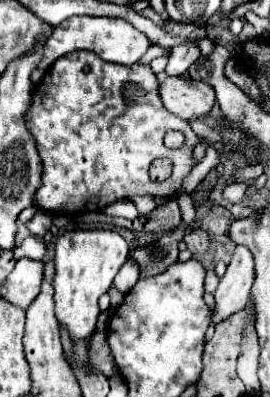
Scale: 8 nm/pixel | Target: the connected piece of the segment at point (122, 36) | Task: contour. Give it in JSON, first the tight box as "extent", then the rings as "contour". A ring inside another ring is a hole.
{"extent":[37,16,151,72],"contour":[[[71,16],[65,22],[61,22],[61,26],[55,28],[53,36],[47,40],[45,50],[43,50],[43,58],[37,64],[39,72],[47,72],[47,68],[63,54],[73,52],[73,50],[93,50],[99,58],[107,60],[107,62],[115,62],[115,64],[125,64],[125,66],[133,66],[149,48],[151,42],[147,40],[147,36],[143,32],[139,32],[137,28],[133,28],[129,22],[121,20],[121,18],[95,18],[95,16]]]}

